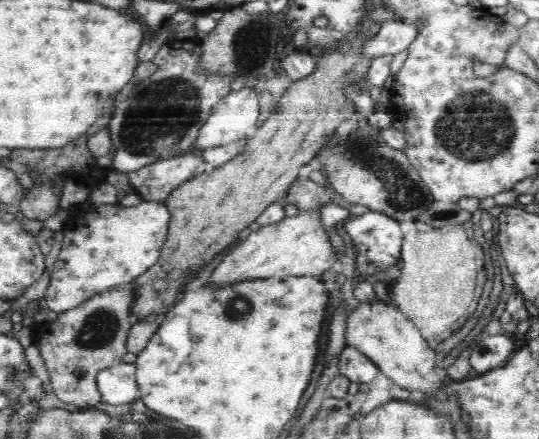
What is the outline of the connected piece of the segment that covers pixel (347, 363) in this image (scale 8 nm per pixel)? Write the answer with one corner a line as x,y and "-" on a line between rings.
346,344
341,352
338,368
340,374
349,380
357,383
370,383
383,375
377,364
357,348

